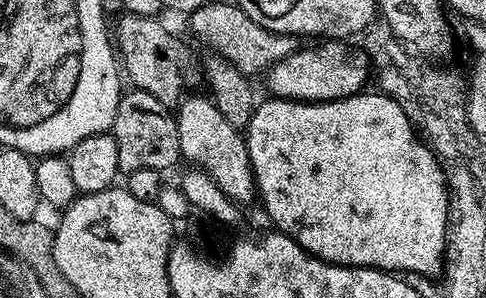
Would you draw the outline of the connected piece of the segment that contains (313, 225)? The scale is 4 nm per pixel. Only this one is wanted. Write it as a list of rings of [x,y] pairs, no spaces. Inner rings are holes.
[[[361,91],[343,97],[342,99],[334,99],[333,101],[287,101],[285,97],[272,97],[268,101],[261,100],[256,106],[254,115],[250,119],[246,130],[246,140],[248,143],[248,154],[250,155],[250,163],[252,164],[252,176],[256,182],[258,190],[258,201],[264,204],[264,209],[268,212],[268,217],[273,221],[275,228],[281,233],[285,233],[290,239],[298,242],[302,248],[311,257],[317,257],[323,261],[329,261],[332,265],[353,265],[354,267],[362,267],[363,269],[383,269],[385,273],[394,273],[397,275],[409,275],[417,273],[420,276],[435,278],[441,272],[445,263],[445,249],[448,241],[448,231],[450,228],[450,190],[448,183],[444,179],[444,169],[440,166],[440,160],[428,149],[428,146],[417,136],[417,132],[413,129],[411,122],[408,121],[406,115],[403,114],[402,107],[398,105],[393,97],[389,97],[387,93],[381,91]]]

